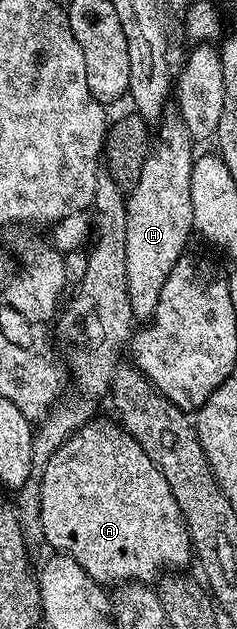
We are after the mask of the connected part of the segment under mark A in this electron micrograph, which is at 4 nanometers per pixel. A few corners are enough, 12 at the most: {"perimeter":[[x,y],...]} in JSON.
{"perimeter":[[88,420],[42,465],[43,538],[102,586],[193,560],[149,454]]}

